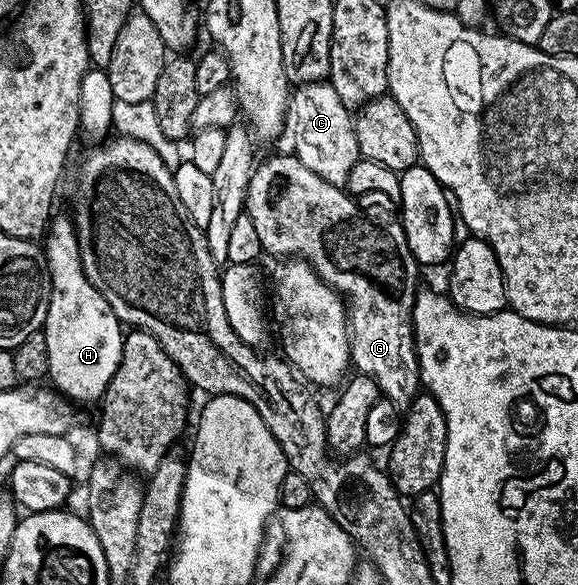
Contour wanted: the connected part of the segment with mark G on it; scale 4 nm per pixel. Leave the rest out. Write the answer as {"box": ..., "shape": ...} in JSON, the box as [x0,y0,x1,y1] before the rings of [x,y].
{"box":[245,155,422,407],"shape":[[[296,155],[269,157],[254,168],[245,192],[245,213],[255,223],[259,243],[266,254],[278,253],[278,258],[296,255],[308,263],[347,302],[349,319],[349,355],[357,373],[375,379],[384,400],[407,407],[422,388],[413,342],[413,303],[417,298],[419,266],[407,247],[405,232],[393,223],[380,229],[369,217],[361,214],[354,198],[342,186],[327,183],[311,167],[303,167]]]}

